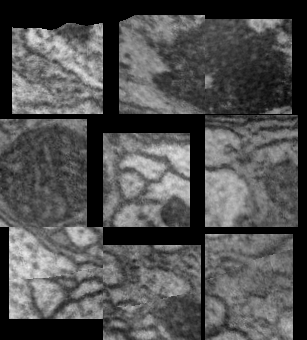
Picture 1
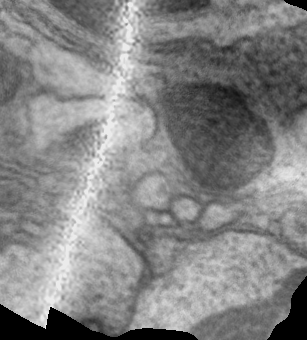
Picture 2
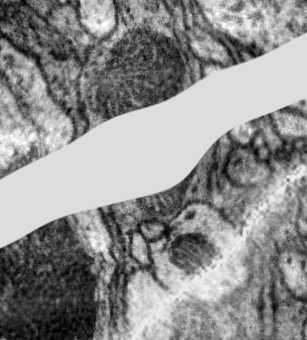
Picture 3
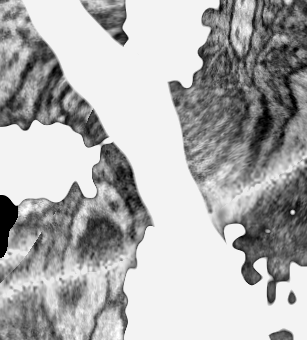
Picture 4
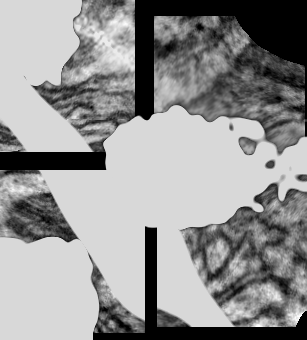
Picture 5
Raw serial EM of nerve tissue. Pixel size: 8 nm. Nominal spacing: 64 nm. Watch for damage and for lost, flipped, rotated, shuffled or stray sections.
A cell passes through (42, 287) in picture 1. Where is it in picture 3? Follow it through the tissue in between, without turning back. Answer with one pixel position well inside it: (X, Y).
(289, 127)

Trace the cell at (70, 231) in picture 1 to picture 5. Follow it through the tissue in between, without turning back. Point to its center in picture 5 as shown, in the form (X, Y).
(216, 254)

